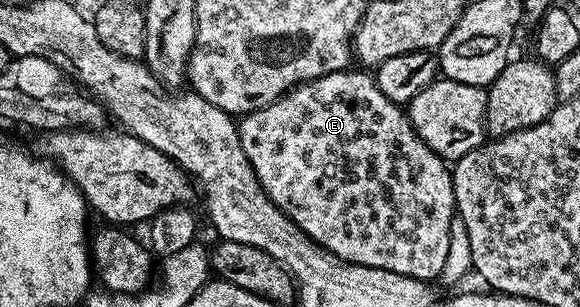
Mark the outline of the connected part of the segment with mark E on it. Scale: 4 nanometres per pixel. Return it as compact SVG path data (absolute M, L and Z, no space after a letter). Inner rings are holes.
M347 69L328 73L319 79L301 83L293 87L276 101L264 105L260 109L250 111L241 116L238 123L240 145L264 189L278 208L308 236L313 243L319 243L323 249L332 252L349 263L364 265L372 269L388 269L392 273L400 273L404 277L434 281L444 269L444 261L448 261L448 241L452 221L456 218L454 205L454 177L447 160L441 159L435 151L428 149L424 141L414 132L410 124L409 114L399 104L393 103L384 93L380 93L375 76L365 70Z

